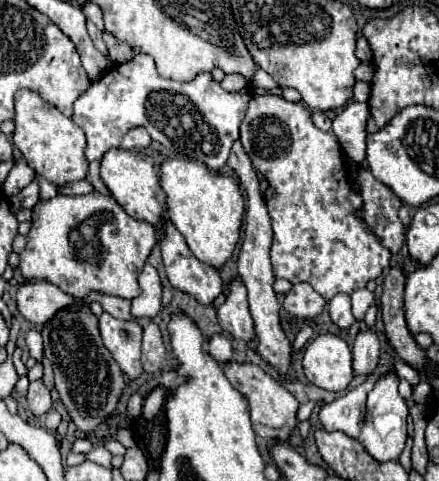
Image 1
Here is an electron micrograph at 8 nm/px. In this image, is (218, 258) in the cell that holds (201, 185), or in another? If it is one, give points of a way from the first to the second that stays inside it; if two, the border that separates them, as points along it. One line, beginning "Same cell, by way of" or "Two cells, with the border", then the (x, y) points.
Same cell, by way of (199, 195), (212, 246)

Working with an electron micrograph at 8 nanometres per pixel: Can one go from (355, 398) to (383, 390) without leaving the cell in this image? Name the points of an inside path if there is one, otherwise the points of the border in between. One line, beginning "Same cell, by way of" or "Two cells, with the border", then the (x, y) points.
Two cells, with the border (357, 438), (360, 436), (361, 428), (365, 419), (368, 393), (374, 388), (374, 385), (377, 383), (377, 380), (381, 379), (381, 375)

